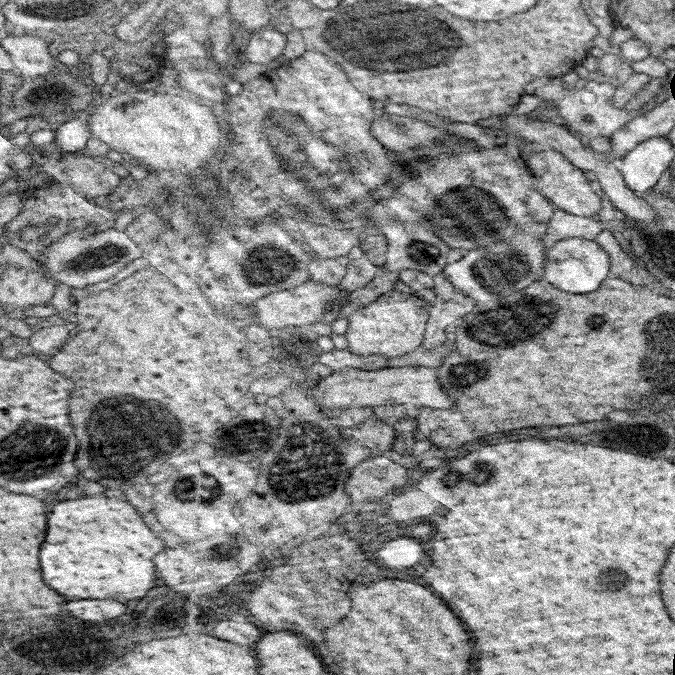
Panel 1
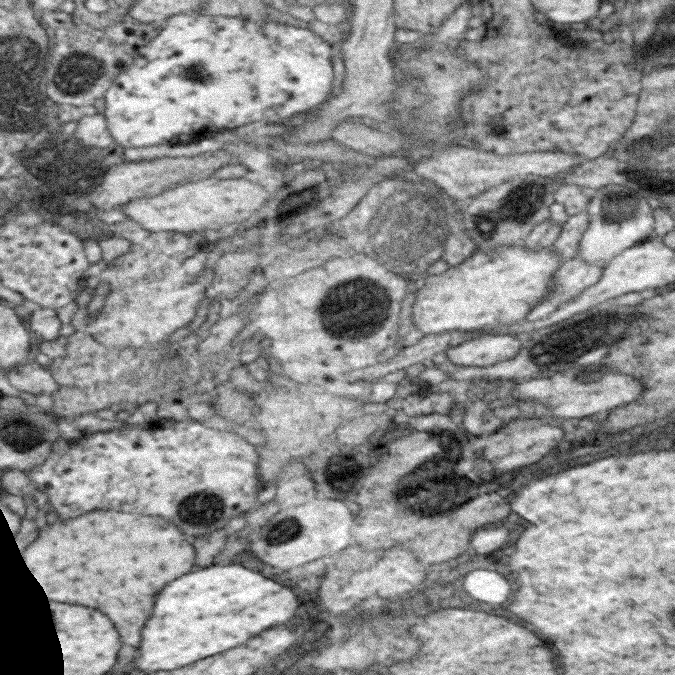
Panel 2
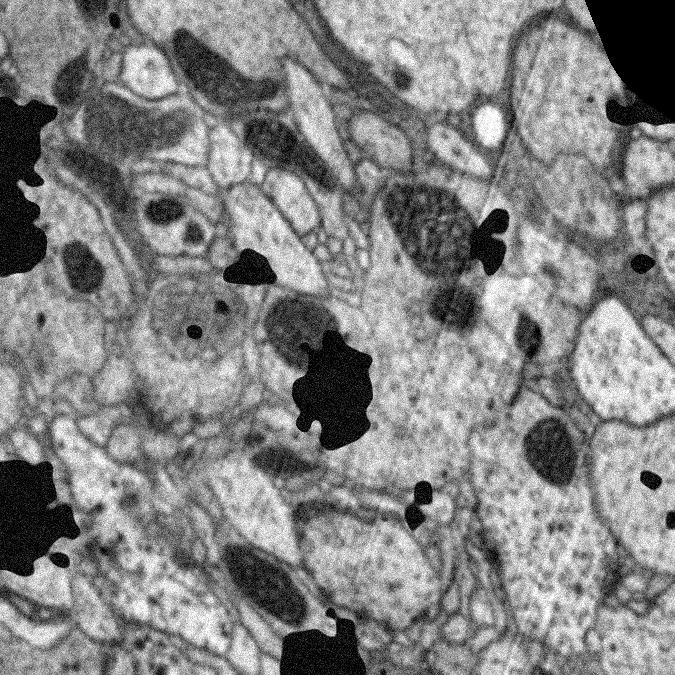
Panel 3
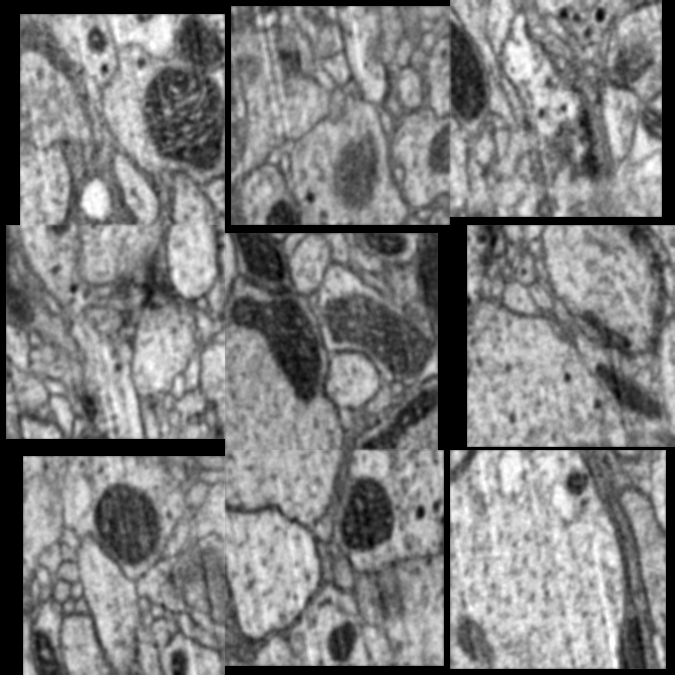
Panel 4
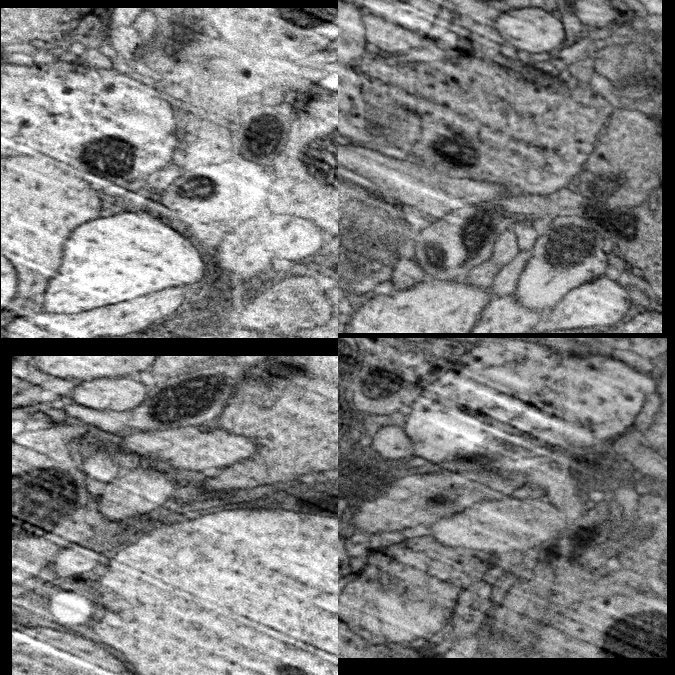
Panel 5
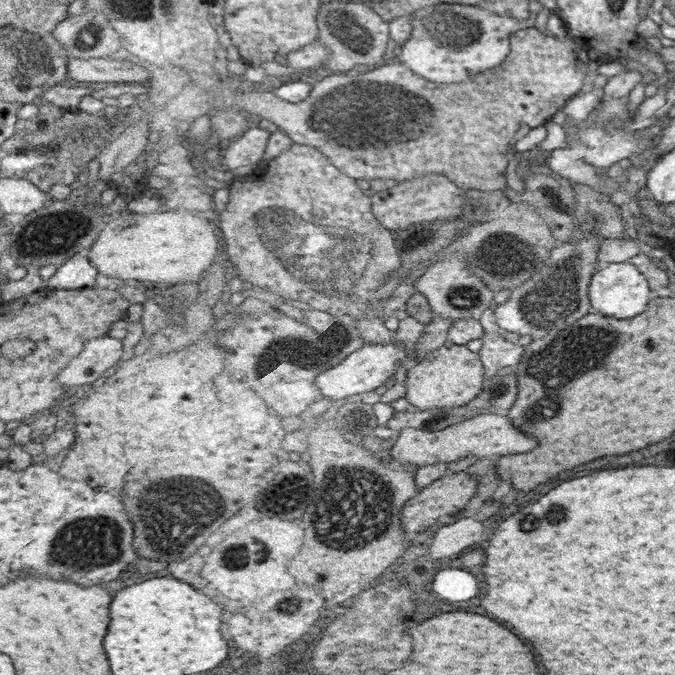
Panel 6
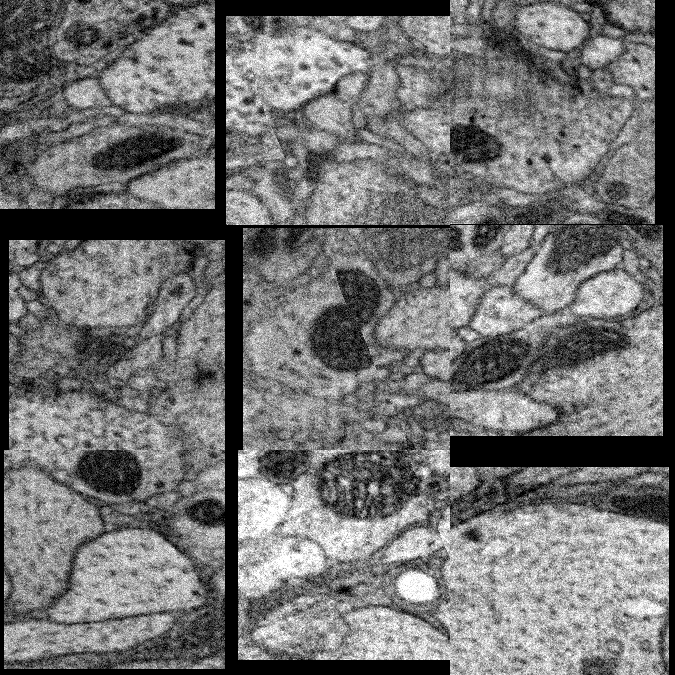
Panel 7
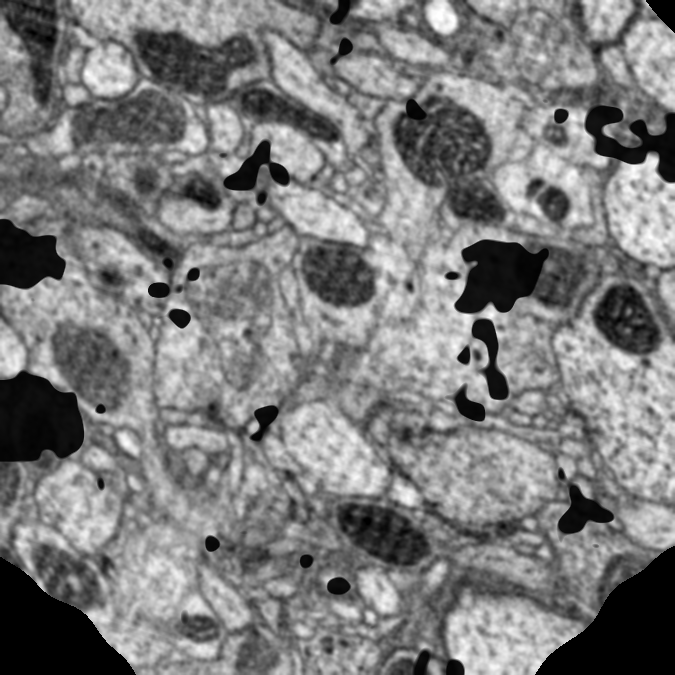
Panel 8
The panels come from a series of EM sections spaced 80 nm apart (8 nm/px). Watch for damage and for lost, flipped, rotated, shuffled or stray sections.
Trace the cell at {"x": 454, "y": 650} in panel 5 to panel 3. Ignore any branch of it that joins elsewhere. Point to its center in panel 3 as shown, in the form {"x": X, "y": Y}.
{"x": 438, "y": 506}

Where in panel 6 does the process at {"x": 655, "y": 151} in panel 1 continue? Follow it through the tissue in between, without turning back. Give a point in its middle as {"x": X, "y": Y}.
{"x": 670, "y": 179}

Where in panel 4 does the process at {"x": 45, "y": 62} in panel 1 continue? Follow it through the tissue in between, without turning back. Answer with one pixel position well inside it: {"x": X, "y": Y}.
{"x": 500, "y": 15}

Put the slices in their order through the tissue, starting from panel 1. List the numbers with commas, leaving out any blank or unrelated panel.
1, 6, 8, 4, 3, 7, 5, 2

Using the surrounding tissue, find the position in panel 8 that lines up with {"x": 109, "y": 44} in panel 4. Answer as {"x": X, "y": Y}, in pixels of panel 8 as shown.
{"x": 543, "y": 145}

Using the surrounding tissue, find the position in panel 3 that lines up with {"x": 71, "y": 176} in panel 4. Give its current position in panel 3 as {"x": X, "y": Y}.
{"x": 518, "y": 131}

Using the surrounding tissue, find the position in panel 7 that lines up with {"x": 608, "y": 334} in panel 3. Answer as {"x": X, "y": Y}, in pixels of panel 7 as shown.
{"x": 173, "y": 584}

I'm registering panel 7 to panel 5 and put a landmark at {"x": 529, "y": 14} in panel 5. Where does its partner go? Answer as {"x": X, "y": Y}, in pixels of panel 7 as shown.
{"x": 555, "y": 12}

